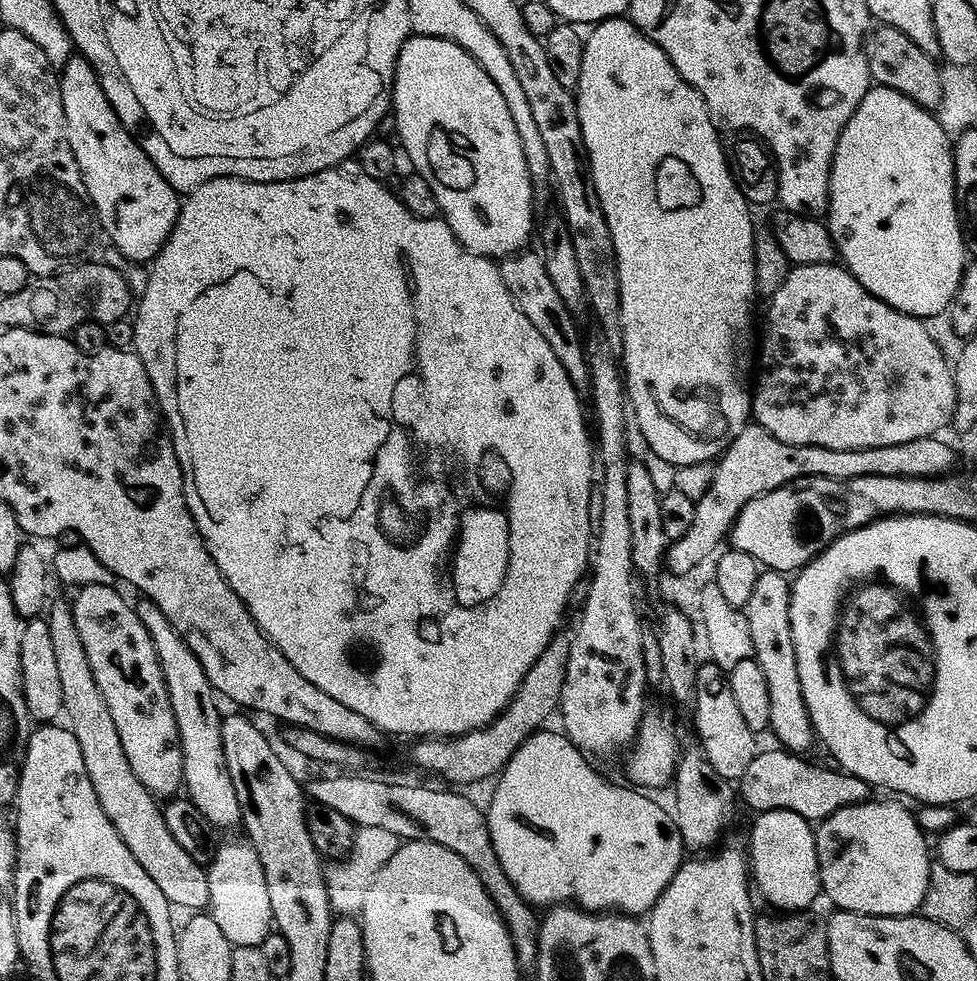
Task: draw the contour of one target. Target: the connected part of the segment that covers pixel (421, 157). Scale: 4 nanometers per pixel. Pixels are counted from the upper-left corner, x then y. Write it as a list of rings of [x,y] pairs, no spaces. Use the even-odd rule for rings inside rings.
[[[409,35],[396,59],[390,108],[394,116],[396,112],[396,132],[400,135],[399,147],[402,152],[402,147],[404,147],[409,162],[416,167],[413,168],[415,175],[426,178],[426,182],[430,182],[430,190],[434,190],[434,198],[438,198],[440,216],[448,223],[450,230],[458,238],[458,242],[462,242],[462,246],[476,256],[489,258],[505,258],[527,249],[528,239],[532,236],[532,191],[534,191],[532,175],[526,164],[526,157],[518,138],[518,130],[514,130],[514,118],[510,118],[510,106],[506,106],[506,98],[502,98],[498,86],[494,86],[490,74],[486,74],[486,70],[482,70],[482,66],[478,66],[478,62],[470,58],[470,54],[466,54],[466,50],[462,50],[462,46],[454,42],[433,36]]]

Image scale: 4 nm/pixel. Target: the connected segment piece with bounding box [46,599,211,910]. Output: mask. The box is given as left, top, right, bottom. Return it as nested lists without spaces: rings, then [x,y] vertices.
[[[67,599],[55,600],[47,605],[46,619],[50,626],[50,638],[54,641],[58,675],[62,681],[62,702],[68,716],[66,724],[82,750],[82,763],[86,766],[86,774],[90,774],[90,786],[94,786],[94,794],[98,794],[98,802],[106,818],[114,830],[118,830],[118,838],[126,842],[126,850],[134,854],[134,862],[138,862],[138,866],[142,866],[142,870],[154,878],[169,905],[177,909],[207,909],[211,896],[205,865],[182,850],[178,842],[174,842],[174,834],[170,834],[166,826],[157,797],[149,788],[142,786],[142,782],[138,782],[138,774],[134,774],[130,758],[126,758],[126,750],[122,750],[122,738],[118,738],[110,706],[106,706],[106,698],[102,698],[102,690],[98,690],[98,682],[94,682],[94,670],[90,670],[86,646],[82,646],[78,626],[74,626],[71,603]]]

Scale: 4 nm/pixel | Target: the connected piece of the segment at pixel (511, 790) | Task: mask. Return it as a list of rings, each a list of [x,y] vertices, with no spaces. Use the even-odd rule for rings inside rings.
[[[541,730],[532,733],[528,741],[508,759],[508,765],[504,767],[503,772],[499,773],[498,779],[495,781],[497,784],[496,789],[492,792],[492,805],[486,808],[490,838],[493,840],[494,850],[497,852],[498,862],[501,863],[502,870],[506,872],[510,882],[513,883],[528,904],[532,906],[539,906],[538,904],[552,906],[559,901],[556,899],[562,896],[573,896],[577,900],[573,901],[585,911],[617,910],[619,913],[635,917],[651,912],[654,902],[668,889],[674,874],[680,869],[686,856],[686,847],[673,813],[662,810],[661,806],[647,798],[643,790],[637,790],[632,786],[623,788],[620,784],[611,784],[606,777],[599,776],[592,769],[593,761],[581,752],[563,731],[548,731]]]

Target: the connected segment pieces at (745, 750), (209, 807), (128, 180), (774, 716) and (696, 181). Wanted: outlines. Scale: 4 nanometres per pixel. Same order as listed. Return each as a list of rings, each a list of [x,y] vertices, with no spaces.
[[[704,662],[697,670],[696,697],[696,732],[700,735],[698,744],[703,748],[711,766],[728,781],[739,781],[753,756],[758,752],[757,737],[746,726],[742,714],[734,702],[734,690],[730,688],[728,672],[713,662]]]
[[[140,598],[140,601],[135,601],[134,607],[142,626],[146,626],[146,632],[154,642],[160,669],[168,686],[168,696],[171,698],[180,734],[180,749],[184,754],[183,787],[186,789],[187,799],[191,800],[194,806],[198,806],[198,810],[202,810],[205,818],[217,829],[232,828],[235,824],[237,827],[241,823],[240,799],[224,757],[224,742],[220,729],[222,711],[220,712],[216,705],[218,693],[206,678],[206,670],[202,670],[202,662],[198,662],[194,650],[186,646],[186,642],[180,637],[180,631],[172,625],[170,618],[166,618],[166,614],[162,614],[162,610],[158,610],[156,603]]]
[[[73,54],[58,72],[60,89],[62,90],[62,110],[68,122],[68,141],[70,150],[78,162],[78,170],[84,179],[86,190],[90,194],[92,204],[96,207],[99,223],[108,231],[116,248],[128,260],[145,260],[151,262],[162,250],[176,225],[180,213],[181,197],[175,188],[162,178],[162,174],[154,166],[152,159],[142,150],[142,146],[122,126],[114,106],[106,98],[98,80],[98,74],[92,63],[85,56]]]
[[[764,570],[754,582],[754,590],[742,605],[742,611],[750,626],[754,659],[758,666],[762,666],[762,674],[766,674],[766,684],[770,690],[771,735],[776,735],[775,743],[781,749],[804,754],[812,740],[814,744],[814,729],[802,694],[802,682],[798,678],[798,658],[790,620],[791,602],[789,577],[783,572]]]
[[[628,18],[601,20],[589,32],[592,33],[587,33],[584,42],[582,74],[580,75],[578,86],[574,89],[574,95],[578,112],[578,121],[581,122],[582,137],[585,139],[586,150],[588,151],[588,161],[592,167],[594,186],[598,190],[598,202],[602,202],[602,210],[606,214],[608,225],[610,226],[610,234],[614,238],[614,250],[616,251],[616,261],[618,262],[618,278],[620,279],[620,293],[622,294],[622,314],[620,315],[622,334],[624,335],[622,376],[626,381],[626,396],[630,401],[630,412],[631,415],[632,412],[636,415],[636,420],[640,423],[640,432],[644,435],[644,440],[648,443],[649,450],[652,451],[658,459],[665,460],[668,464],[676,464],[675,466],[707,464],[715,461],[717,457],[723,453],[724,449],[731,444],[735,436],[747,426],[752,415],[752,392],[750,391],[750,376],[748,380],[748,363],[750,363],[751,360],[753,363],[754,360],[754,344],[752,348],[752,299],[758,295],[756,271],[754,270],[754,242],[756,241],[756,234],[754,231],[754,223],[752,224],[753,209],[750,207],[748,199],[738,190],[736,180],[732,176],[730,169],[728,169],[726,148],[723,143],[720,145],[720,136],[716,133],[718,124],[712,115],[712,111],[706,106],[702,94],[698,94],[698,90],[694,90],[694,86],[690,86],[690,82],[686,82],[686,78],[682,78],[682,74],[678,74],[678,70],[674,70],[674,62],[670,62],[670,58],[665,52],[663,52],[657,44],[650,42],[650,38],[646,38],[644,31],[637,28],[636,25],[632,23],[631,19]]]

